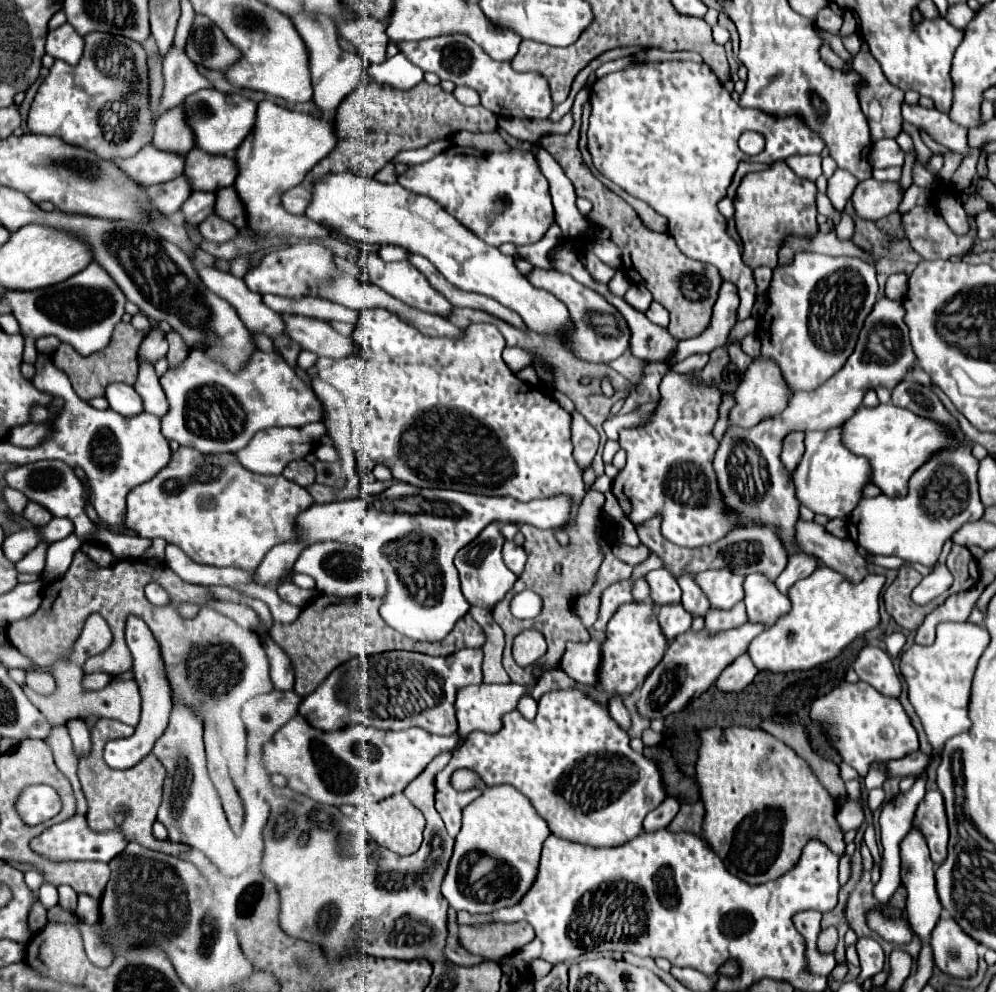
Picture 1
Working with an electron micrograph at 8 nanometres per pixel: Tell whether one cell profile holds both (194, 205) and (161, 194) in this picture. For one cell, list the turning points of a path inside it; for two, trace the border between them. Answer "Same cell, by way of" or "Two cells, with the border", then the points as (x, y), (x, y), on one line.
Two cells, with the border (178, 215), (179, 210), (182, 208), (182, 205), (184, 204), (184, 201), (186, 201), (186, 199), (190, 197), (193, 191)

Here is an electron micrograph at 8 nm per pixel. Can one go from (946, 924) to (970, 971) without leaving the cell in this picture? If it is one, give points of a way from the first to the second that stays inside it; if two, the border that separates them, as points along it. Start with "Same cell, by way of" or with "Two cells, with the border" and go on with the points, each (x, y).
Same cell, by way of (967, 948)

